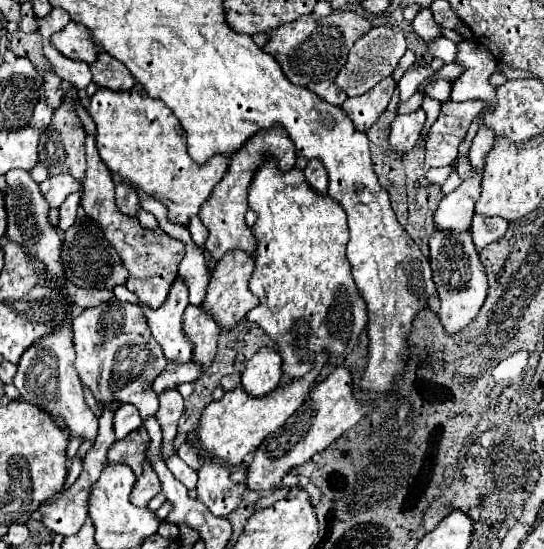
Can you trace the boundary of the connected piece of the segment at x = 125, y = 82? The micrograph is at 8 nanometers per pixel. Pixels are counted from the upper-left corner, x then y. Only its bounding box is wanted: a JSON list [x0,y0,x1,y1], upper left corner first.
[91,51,135,91]

